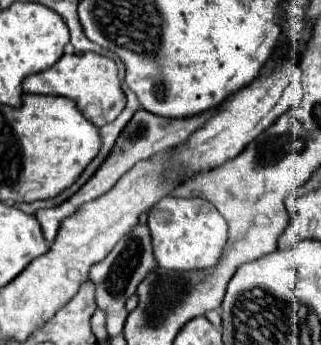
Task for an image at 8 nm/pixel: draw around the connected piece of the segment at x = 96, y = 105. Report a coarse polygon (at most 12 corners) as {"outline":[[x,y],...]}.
{"outline":[[64,55],[24,93],[62,95],[96,127],[126,105],[114,59]]}

